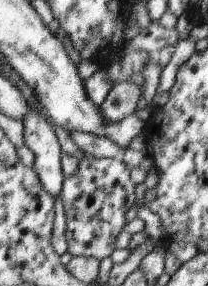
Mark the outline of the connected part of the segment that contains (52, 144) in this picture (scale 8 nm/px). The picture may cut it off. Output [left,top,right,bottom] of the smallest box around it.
[23,108,64,197]

